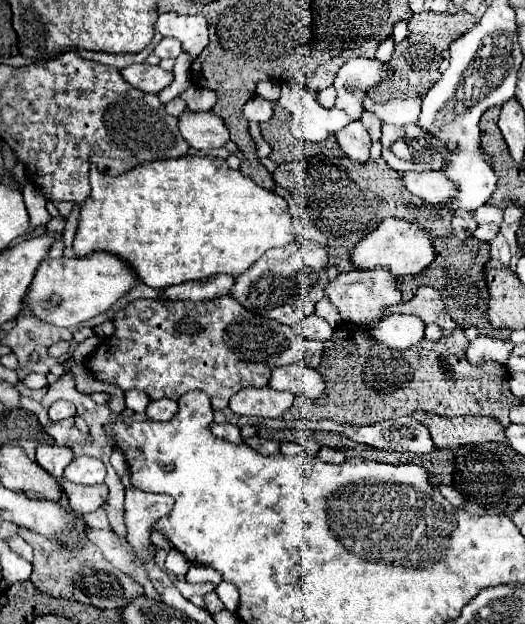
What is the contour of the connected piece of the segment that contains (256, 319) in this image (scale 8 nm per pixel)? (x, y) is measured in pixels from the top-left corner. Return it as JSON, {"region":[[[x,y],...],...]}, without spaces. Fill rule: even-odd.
{"region":[[[220,296],[214,300],[200,302],[168,298],[136,300],[116,314],[114,326],[114,336],[102,340],[100,346],[86,360],[86,366],[96,380],[114,384],[122,392],[142,390],[150,400],[178,400],[182,394],[190,390],[202,390],[212,400],[212,410],[226,408],[230,396],[234,396],[242,388],[266,386],[272,368],[296,362],[316,368],[324,352],[324,344],[306,340],[300,334],[296,334],[290,326],[284,326],[276,320],[252,314],[250,310],[240,306],[240,302],[236,302],[232,296]]]}

